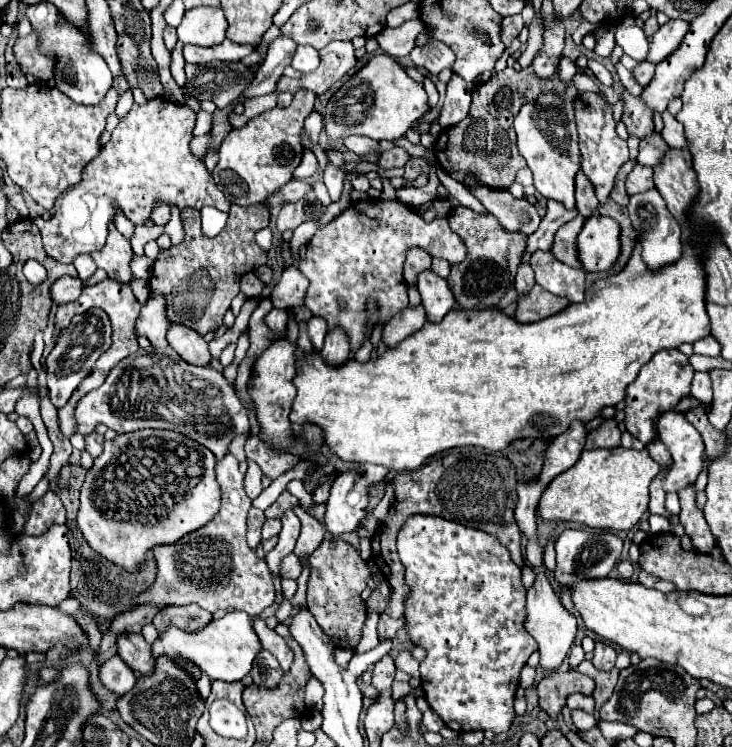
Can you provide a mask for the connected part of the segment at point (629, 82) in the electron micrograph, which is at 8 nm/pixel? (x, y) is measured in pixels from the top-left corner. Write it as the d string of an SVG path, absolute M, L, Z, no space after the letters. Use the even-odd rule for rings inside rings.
M617 63L615 69L617 69L617 75L619 75L619 79L621 79L621 85L623 85L631 95L641 95L643 87L633 79L633 73L631 73L631 71L627 71L621 63Z

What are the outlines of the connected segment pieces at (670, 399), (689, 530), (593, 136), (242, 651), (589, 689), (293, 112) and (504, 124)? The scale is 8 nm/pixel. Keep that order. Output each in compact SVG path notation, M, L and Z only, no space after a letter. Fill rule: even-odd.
M679 349L659 351L637 375L637 379L627 387L625 391L625 427L627 431L637 437L641 443L651 443L655 439L653 423L659 417L659 413L665 413L667 409L677 407L677 403L685 397L689 397L689 387L693 381L695 369L691 367L689 359Z
M695 485L683 487L681 491L677 491L679 499L681 499L681 525L685 527L685 533L691 537L695 551L699 553L711 553L711 549L715 547L715 539L709 531L709 525L705 523L703 511L697 507L695 503Z
M581 93L577 103L575 103L575 121L577 121L577 131L579 131L579 151L581 151L581 169L589 177L589 181L595 185L595 193L599 203L605 203L613 189L615 175L619 167L629 159L629 149L627 141L619 139L615 131L615 121L613 121L613 111L611 105L599 95L599 93Z
M233 611L221 619L213 619L201 631L181 631L179 627L169 627L152 644L155 657L167 655L169 659L183 659L195 665L197 669L201 669L201 673L209 675L213 681L219 679L227 683L241 681L251 671L253 659L259 651L261 651L261 643L257 633L253 631L251 619L241 611Z
M555 671L547 675L539 683L539 705L549 713L549 717L557 717L565 705L567 695L585 693L591 695L595 689L595 681L577 671Z
M295 91L293 95L295 97L287 109L271 109L269 113L261 113L249 119L245 127L233 129L221 143L213 179L231 203L263 205L265 199L271 193L275 193L275 189L293 179L293 169L299 165L303 157L303 121L313 111L315 103L313 91ZM243 181L247 183L247 189L243 189Z
M507 67L505 71L491 77L487 83L477 85L473 91L473 105L469 109L469 115L459 121L457 125L443 129L439 133L439 139L435 143L435 155L439 165L459 183L465 185L465 177L473 175L479 183L487 183L489 187L509 189L515 181L515 173L523 169L527 163L521 159L521 153L517 151L517 139L513 131L513 119L521 111L525 103L533 103L537 95L541 93L565 93L565 83L555 79L543 81L533 75L533 69L521 69L515 71L513 67Z

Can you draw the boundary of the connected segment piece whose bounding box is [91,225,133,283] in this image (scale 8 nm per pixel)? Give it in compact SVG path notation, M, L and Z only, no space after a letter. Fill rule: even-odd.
M109 225L109 235L105 245L101 247L101 251L93 251L93 261L97 267L105 269L109 277L121 281L121 283L131 283L133 281L133 273L129 269L129 261L131 261L131 245L129 241L117 231L115 225Z

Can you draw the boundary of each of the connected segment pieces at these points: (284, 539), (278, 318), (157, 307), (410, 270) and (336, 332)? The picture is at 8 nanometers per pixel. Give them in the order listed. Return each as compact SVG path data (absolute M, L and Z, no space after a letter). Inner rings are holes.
M287 511L285 517L281 519L281 523L283 523L283 529L281 529L281 533L279 533L279 543L277 543L275 549L269 551L267 557L265 557L265 561L267 561L269 569L271 569L271 573L279 573L279 563L281 563L281 559L293 551L295 541L297 541L297 537L299 537L299 533L301 533L301 521L299 521L299 517L297 517L293 511Z
M273 309L267 317L265 317L265 325L273 331L273 333L279 333L281 337L285 335L283 331L287 329L287 313L283 309Z
M151 295L137 319L137 335L145 335L157 349L165 349L169 345L165 339L167 327L165 299L161 299L161 295Z
M411 247L407 251L407 259L405 259L405 269L403 269L403 275L405 275L405 281L409 285L415 285L417 281L417 275L425 269L431 269L431 255L427 251L421 251L421 247Z
M335 327L333 331L329 331L325 337L325 345L321 349L321 355L325 357L325 361L331 365L341 365L349 357L349 353L351 353L349 335L345 333L345 329Z

